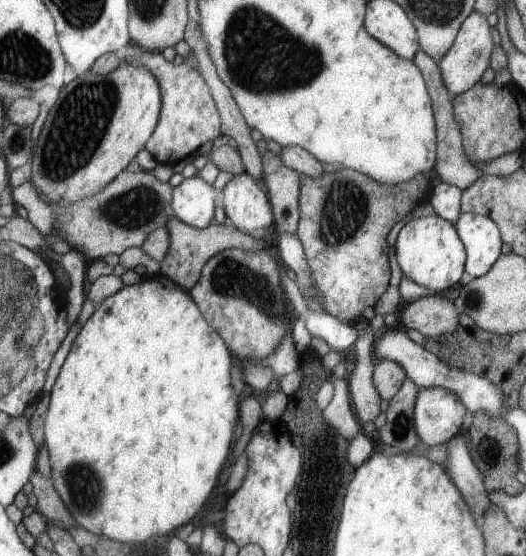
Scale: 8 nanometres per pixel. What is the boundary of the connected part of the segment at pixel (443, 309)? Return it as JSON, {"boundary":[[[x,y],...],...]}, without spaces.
{"boundary":[[[427,295],[402,304],[398,315],[403,330],[416,330],[426,338],[454,333],[460,327],[454,301],[442,295]]]}

